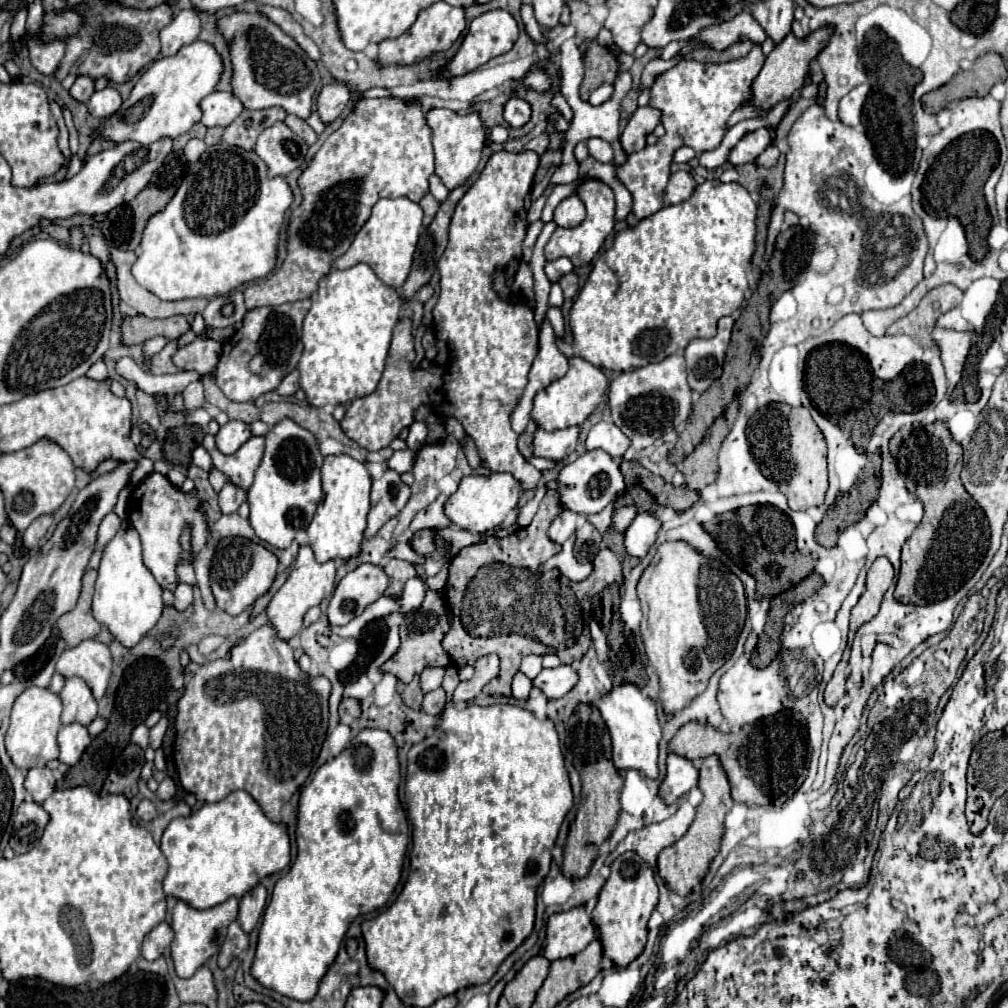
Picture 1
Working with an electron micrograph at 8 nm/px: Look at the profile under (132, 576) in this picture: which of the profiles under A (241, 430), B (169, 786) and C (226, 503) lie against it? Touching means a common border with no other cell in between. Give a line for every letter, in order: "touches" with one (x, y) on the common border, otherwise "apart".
A: apart
B: apart
C: apart

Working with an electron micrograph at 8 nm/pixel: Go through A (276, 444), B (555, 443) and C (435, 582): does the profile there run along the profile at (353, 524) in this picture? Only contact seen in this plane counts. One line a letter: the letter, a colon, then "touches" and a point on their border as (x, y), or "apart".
A: touches (322, 492)
B: apart
C: apart

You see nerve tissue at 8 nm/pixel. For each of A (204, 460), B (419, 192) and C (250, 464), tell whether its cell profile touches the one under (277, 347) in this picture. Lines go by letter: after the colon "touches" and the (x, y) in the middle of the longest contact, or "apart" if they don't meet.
A: apart
B: touches (278, 305)
C: apart

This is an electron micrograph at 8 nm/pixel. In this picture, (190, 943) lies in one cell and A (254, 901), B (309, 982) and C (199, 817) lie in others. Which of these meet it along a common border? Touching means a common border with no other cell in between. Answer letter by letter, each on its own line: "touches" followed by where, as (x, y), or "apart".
A: touches (238, 909)
B: apart
C: touches (211, 906)

